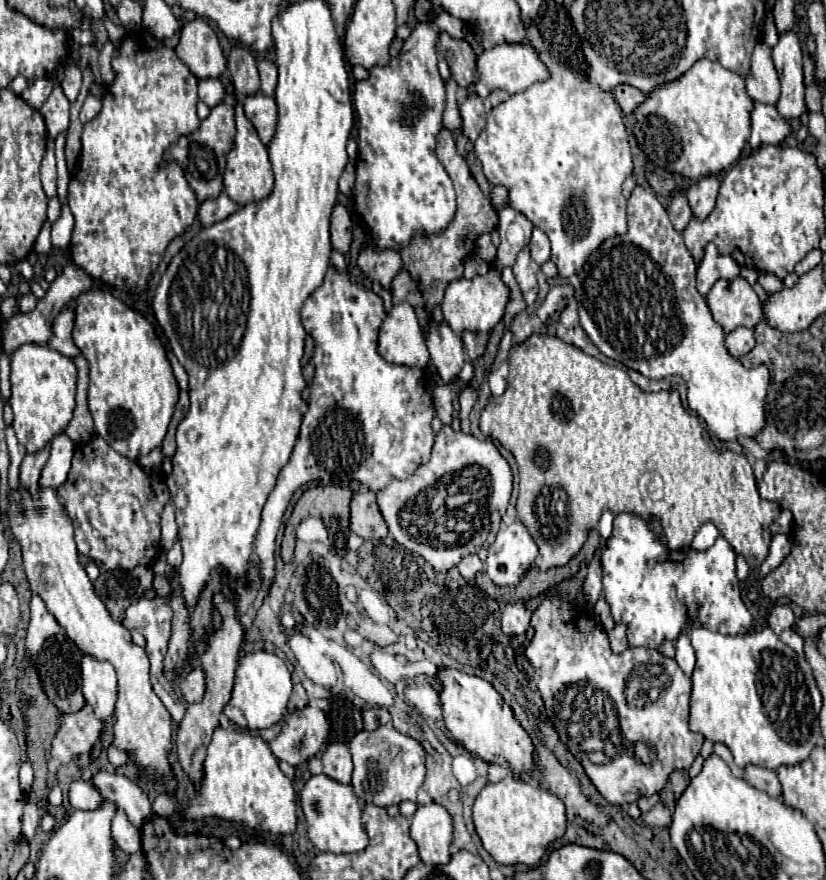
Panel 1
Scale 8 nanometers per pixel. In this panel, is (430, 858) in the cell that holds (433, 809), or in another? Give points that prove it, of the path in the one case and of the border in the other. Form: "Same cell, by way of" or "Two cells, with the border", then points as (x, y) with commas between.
Same cell, by way of (429, 838)

